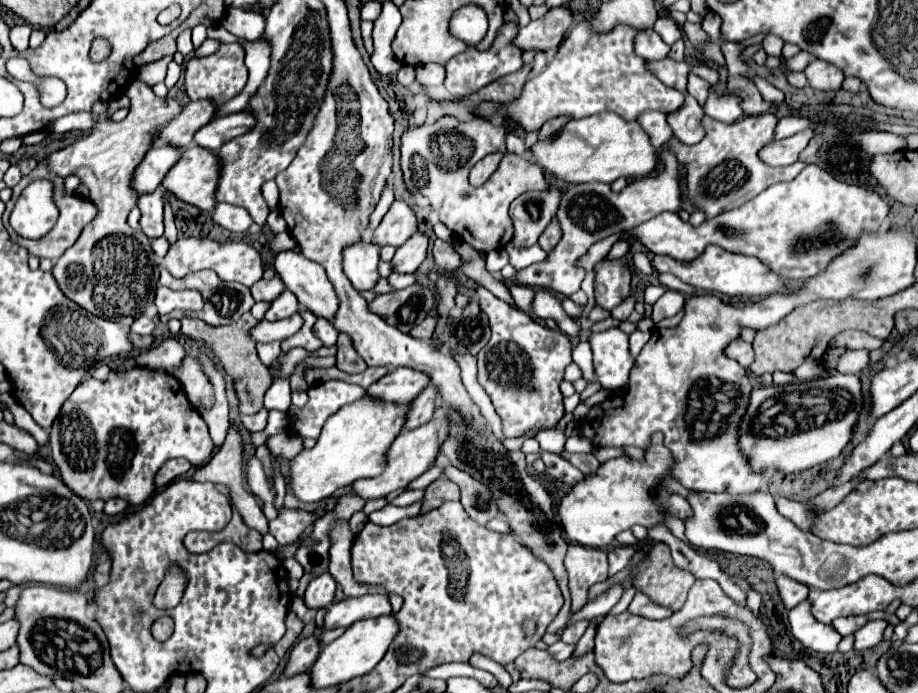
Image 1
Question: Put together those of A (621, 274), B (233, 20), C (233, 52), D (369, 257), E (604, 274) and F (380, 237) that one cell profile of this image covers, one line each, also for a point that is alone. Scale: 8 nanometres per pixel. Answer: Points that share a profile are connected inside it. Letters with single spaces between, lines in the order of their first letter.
A E
B
C
D
F

